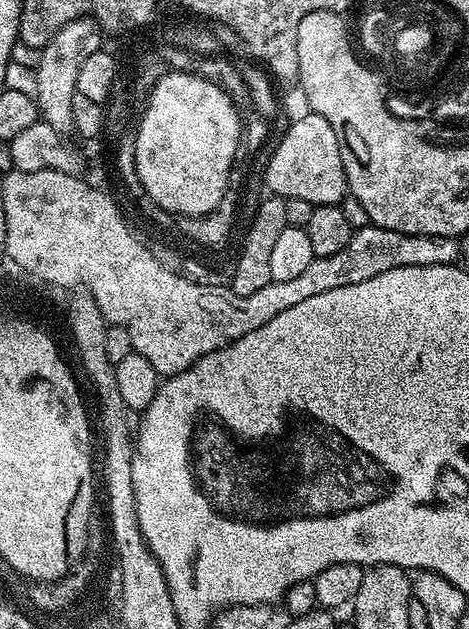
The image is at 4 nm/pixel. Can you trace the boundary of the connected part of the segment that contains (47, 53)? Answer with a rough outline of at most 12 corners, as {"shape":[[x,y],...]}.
{"shape":[[81,16],[39,51],[38,114],[62,135],[102,27]]}

